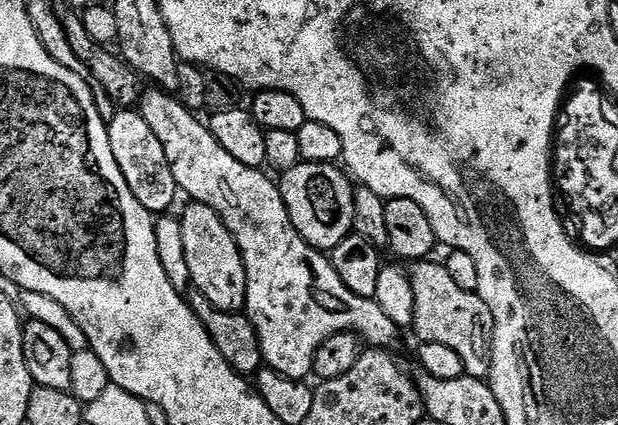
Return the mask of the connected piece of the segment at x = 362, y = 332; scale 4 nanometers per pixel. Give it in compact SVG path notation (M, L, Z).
M156 86L149 88L149 92L147 89L139 97L138 111L153 130L155 137L162 142L179 191L184 196L188 195L189 201L214 209L240 248L246 266L246 315L260 335L264 364L286 378L304 380L308 375L313 375L312 363L318 346L322 346L326 338L339 332L355 332L365 345L373 348L392 346L398 332L397 324L386 318L382 306L378 306L375 299L367 300L350 291L342 278L338 278L331 259L319 248L311 248L300 237L298 230L290 222L290 214L286 210L279 183L267 171L238 162L238 158L234 158L234 154L227 152L218 142L218 138L214 138L211 127L205 121L203 124L196 117L199 115L186 107L173 93L172 97L168 93L171 91L161 90Z

